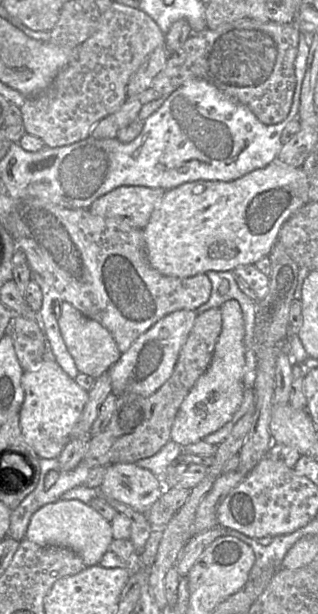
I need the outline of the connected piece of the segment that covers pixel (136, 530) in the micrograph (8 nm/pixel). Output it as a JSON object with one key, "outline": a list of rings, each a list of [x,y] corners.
{"outline":[[[99,487],[94,489],[96,490],[97,498],[104,500],[118,513],[125,515],[129,519],[131,525],[129,541],[133,544],[137,554],[140,556],[151,532],[150,524],[145,515],[137,512],[132,507],[117,501],[116,499],[107,496]]]}

